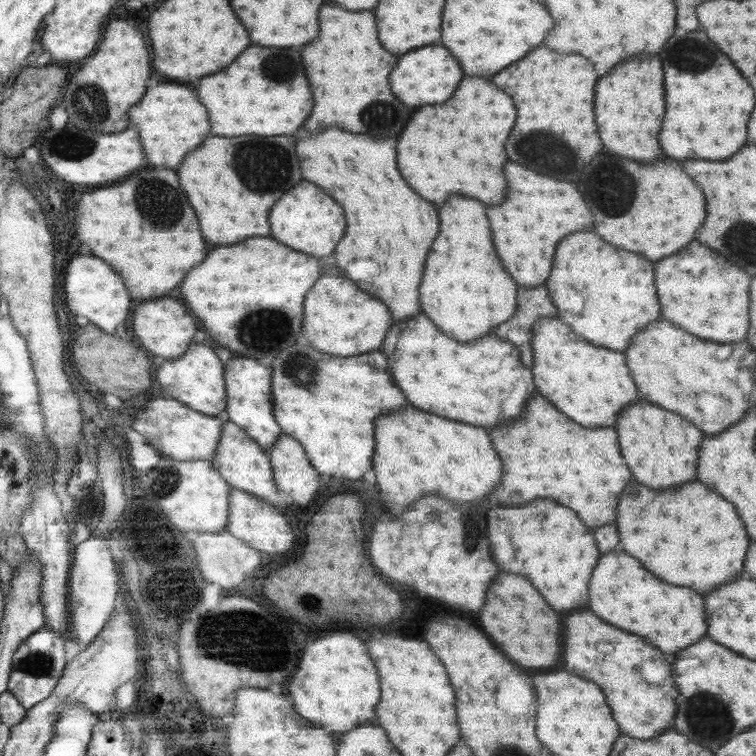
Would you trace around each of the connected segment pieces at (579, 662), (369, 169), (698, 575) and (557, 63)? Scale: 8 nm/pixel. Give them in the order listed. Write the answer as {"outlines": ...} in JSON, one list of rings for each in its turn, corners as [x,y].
{"outlines":[[[[580,610],[566,618],[562,648],[562,668],[576,676],[586,676],[594,684],[602,684],[602,692],[610,696],[610,708],[614,708],[614,720],[618,720],[622,734],[646,740],[672,724],[678,690],[672,680],[672,664],[658,648],[646,644],[640,636],[602,622],[590,610]]],[[[304,126],[298,128],[296,132],[296,140],[298,140],[298,160],[302,160],[302,176],[306,176],[308,182],[318,184],[320,188],[326,188],[326,192],[330,192],[330,196],[334,196],[334,200],[338,200],[338,204],[342,204],[342,208],[346,208],[346,220],[350,220],[350,224],[346,224],[346,236],[342,236],[342,244],[338,244],[338,252],[334,252],[334,260],[338,262],[336,266],[340,266],[350,280],[358,280],[358,284],[362,284],[362,288],[366,288],[368,292],[374,292],[374,296],[382,296],[382,300],[386,300],[386,304],[393,312],[393,322],[400,324],[410,320],[411,316],[416,316],[421,312],[421,304],[418,302],[418,284],[422,280],[422,270],[424,270],[424,260],[426,254],[430,252],[430,244],[434,242],[436,234],[438,234],[438,214],[434,210],[434,206],[426,200],[422,200],[400,176],[398,172],[398,164],[396,164],[396,138],[372,138],[368,134],[352,134],[352,132],[344,132],[342,128],[328,128],[324,132],[316,132],[310,134]]],[[[632,480],[618,500],[616,526],[622,548],[670,584],[698,588],[704,594],[746,575],[742,570],[748,550],[744,522],[730,502],[696,480],[672,490],[650,490]]],[[[542,44],[518,64],[510,64],[510,68],[498,72],[492,80],[518,100],[518,124],[514,124],[510,140],[506,140],[510,160],[518,160],[518,164],[526,164],[526,168],[534,168],[534,172],[554,176],[556,180],[576,182],[582,174],[578,168],[584,168],[602,150],[594,120],[594,84],[598,74],[590,60],[580,54],[554,52]]]]}

